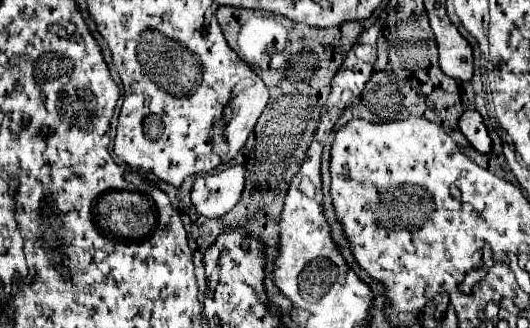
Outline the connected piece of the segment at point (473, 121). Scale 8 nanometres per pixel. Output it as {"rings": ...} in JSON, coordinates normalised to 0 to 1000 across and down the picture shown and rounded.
{"rings":[[[879,335],[868,354],[868,396],[902,463],[913,463],[913,470],[928,463],[928,427],[921,415],[909,354],[898,335]]]}

